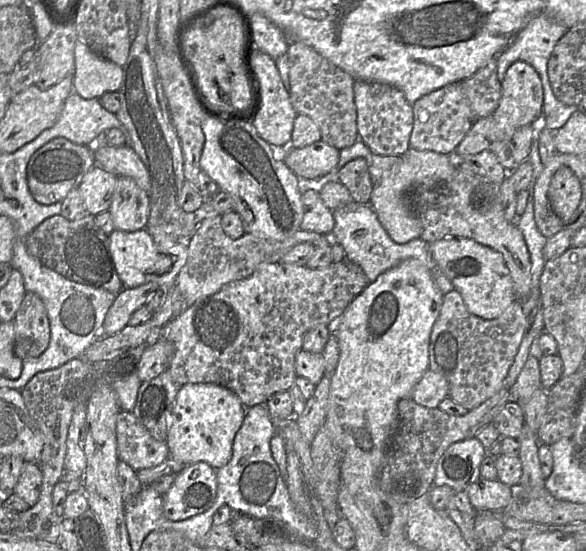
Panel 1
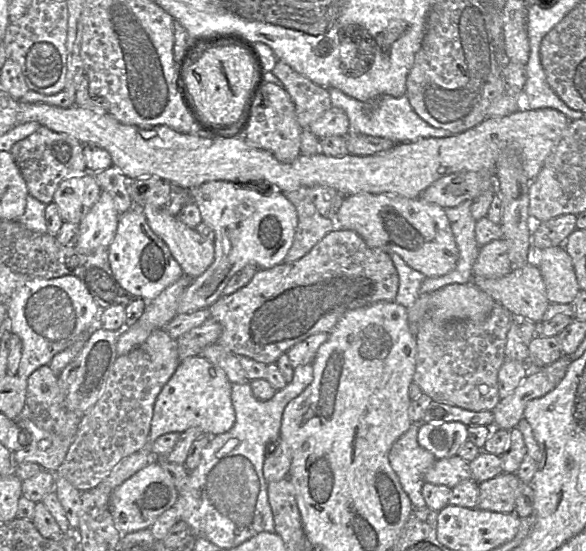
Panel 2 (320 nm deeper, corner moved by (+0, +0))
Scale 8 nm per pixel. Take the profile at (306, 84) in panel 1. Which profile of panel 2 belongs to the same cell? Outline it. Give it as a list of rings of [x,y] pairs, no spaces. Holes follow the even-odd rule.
[[[279,60],[271,71],[289,94],[301,127],[309,129],[325,112],[332,108],[327,88],[319,86]]]

